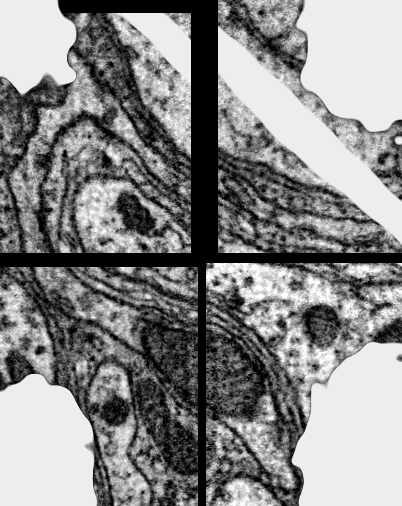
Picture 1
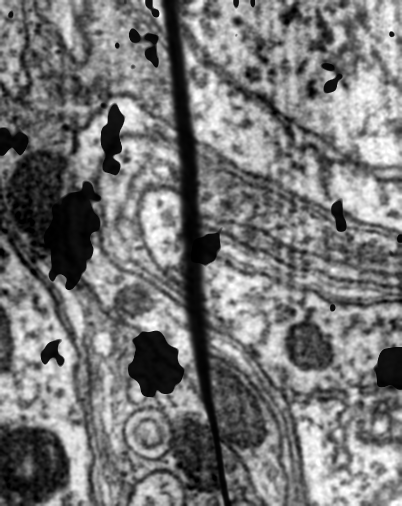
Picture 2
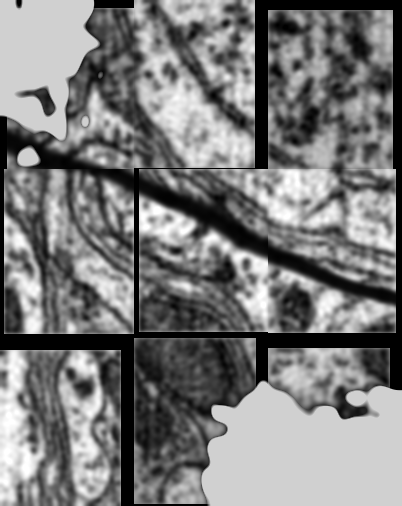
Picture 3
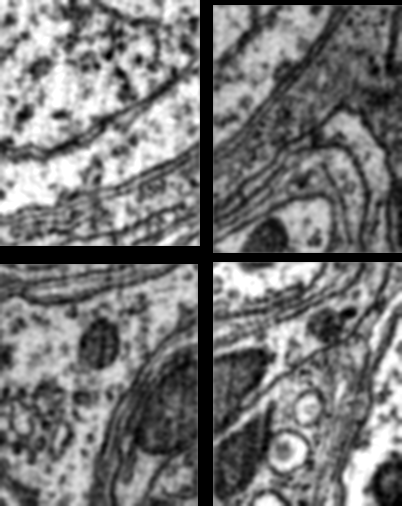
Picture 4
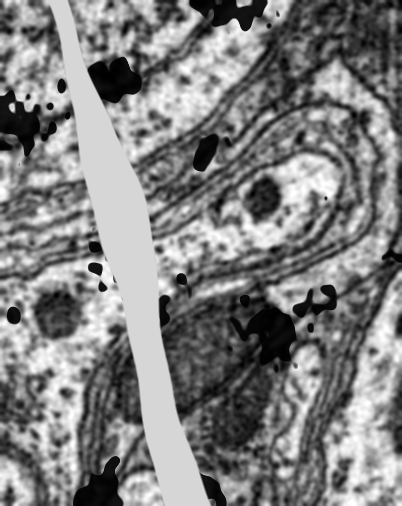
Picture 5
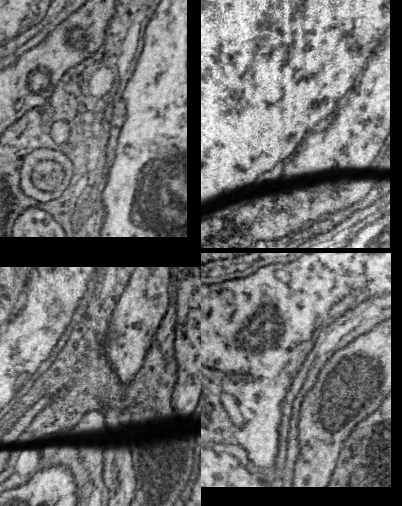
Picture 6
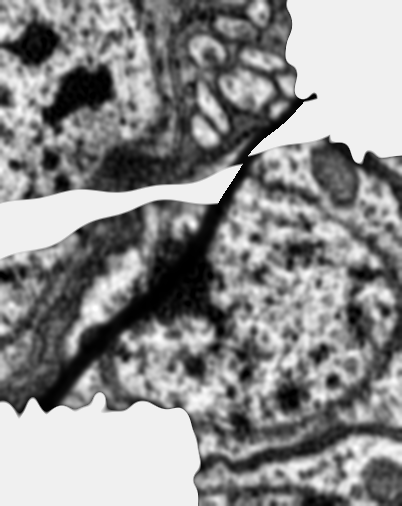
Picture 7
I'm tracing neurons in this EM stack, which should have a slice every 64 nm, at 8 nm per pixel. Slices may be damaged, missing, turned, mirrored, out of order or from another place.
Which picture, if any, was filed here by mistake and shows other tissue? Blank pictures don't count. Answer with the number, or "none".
7

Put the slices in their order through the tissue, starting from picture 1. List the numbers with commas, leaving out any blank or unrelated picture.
1, 3, 5, 4, 2, 6

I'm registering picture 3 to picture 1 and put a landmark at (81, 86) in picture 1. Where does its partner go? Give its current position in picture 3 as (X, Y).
(98, 95)

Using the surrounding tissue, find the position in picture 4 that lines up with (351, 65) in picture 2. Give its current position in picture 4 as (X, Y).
(80, 47)

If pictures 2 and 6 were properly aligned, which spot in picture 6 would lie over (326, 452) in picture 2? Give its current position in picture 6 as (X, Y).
(254, 443)

